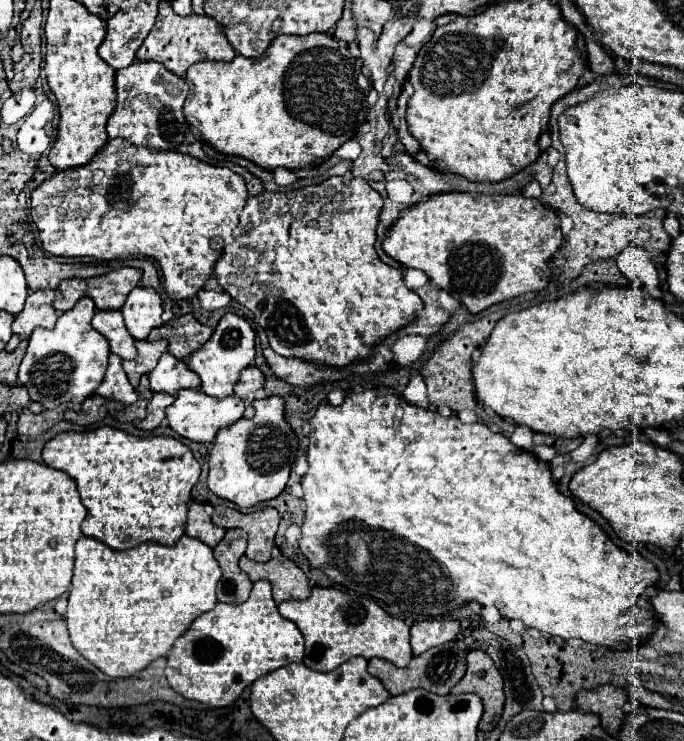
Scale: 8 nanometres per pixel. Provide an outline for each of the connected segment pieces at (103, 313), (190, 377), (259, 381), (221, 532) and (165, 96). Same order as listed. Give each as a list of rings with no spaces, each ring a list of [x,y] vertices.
[[[97,310],[93,316],[93,328],[109,340],[109,348],[113,354],[121,356],[123,360],[135,358],[135,340],[123,324],[121,310]]]
[[[169,352],[161,356],[155,370],[149,374],[149,380],[151,380],[153,392],[163,392],[173,396],[177,396],[185,388],[195,390],[201,384],[199,376],[183,360],[177,360]]]
[[[251,364],[241,372],[241,378],[235,384],[235,396],[239,396],[241,400],[253,398],[253,394],[263,388],[263,382],[265,382],[265,378],[263,378],[261,370]]]
[[[191,502],[185,534],[197,540],[203,540],[207,546],[215,548],[215,544],[225,536],[225,528],[215,526],[211,522],[211,516],[205,512],[205,506],[201,502]]]
[[[135,60],[131,66],[115,72],[115,94],[115,110],[107,120],[109,138],[123,136],[133,144],[147,146],[151,150],[175,150],[183,142],[183,102],[189,88],[181,76],[171,74],[159,62]]]

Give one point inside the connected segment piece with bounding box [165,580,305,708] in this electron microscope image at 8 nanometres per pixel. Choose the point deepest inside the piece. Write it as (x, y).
(224, 650)

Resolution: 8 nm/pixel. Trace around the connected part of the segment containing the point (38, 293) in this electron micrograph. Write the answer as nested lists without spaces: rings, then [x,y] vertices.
[[[33,290],[27,296],[25,308],[15,316],[13,322],[13,338],[5,346],[9,352],[17,348],[17,344],[31,336],[37,326],[53,328],[57,322],[57,312],[53,308],[55,290]]]

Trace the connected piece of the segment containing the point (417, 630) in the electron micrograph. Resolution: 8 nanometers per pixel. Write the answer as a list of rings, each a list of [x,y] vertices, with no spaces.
[[[433,618],[423,620],[411,626],[411,648],[413,654],[419,656],[433,646],[445,644],[459,634],[459,620],[453,618]]]

